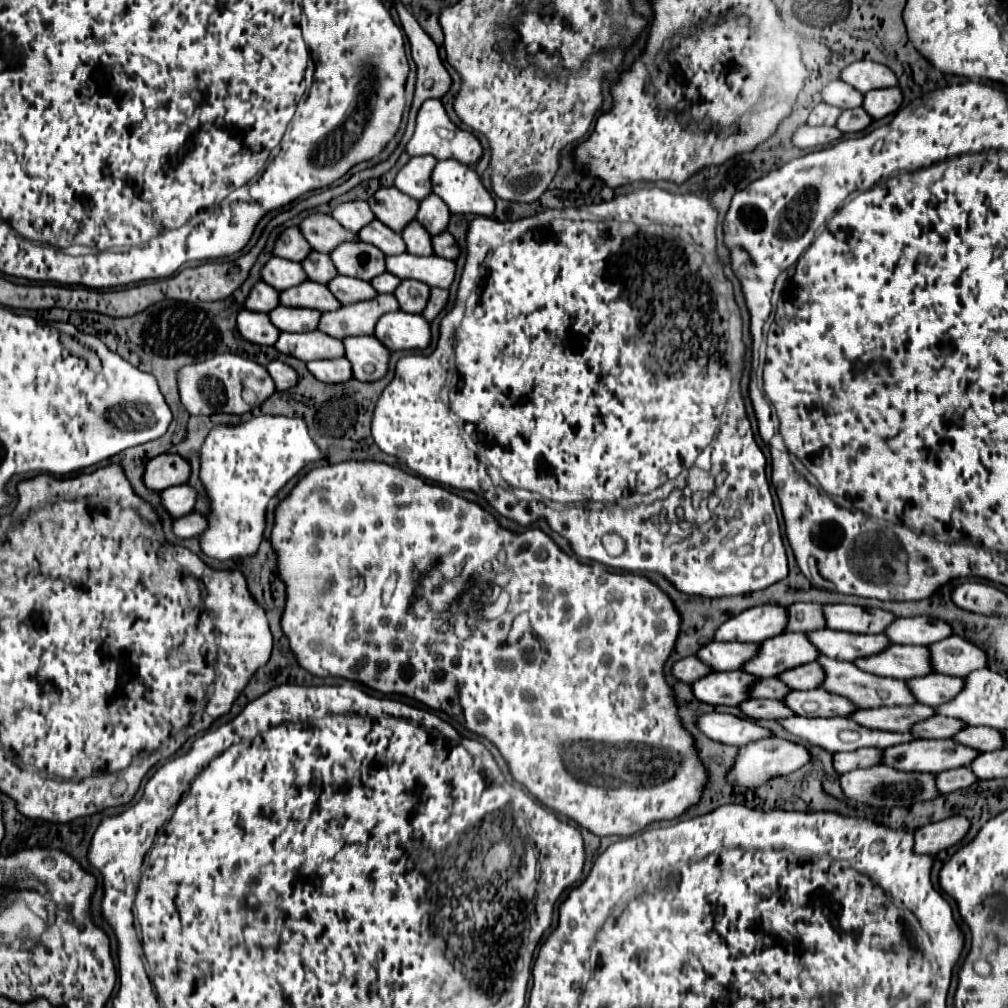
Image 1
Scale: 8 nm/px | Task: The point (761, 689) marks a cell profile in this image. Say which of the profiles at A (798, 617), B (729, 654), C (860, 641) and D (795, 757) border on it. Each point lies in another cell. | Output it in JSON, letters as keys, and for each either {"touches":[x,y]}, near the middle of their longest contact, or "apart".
{"A":"apart","B":"apart","C":"apart","D":"apart"}

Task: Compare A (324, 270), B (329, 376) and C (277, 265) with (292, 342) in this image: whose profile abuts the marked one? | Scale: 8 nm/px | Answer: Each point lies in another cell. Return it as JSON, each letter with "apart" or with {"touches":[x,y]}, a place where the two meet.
{"A":"apart","B":{"touches":[325,359]},"C":"apart"}

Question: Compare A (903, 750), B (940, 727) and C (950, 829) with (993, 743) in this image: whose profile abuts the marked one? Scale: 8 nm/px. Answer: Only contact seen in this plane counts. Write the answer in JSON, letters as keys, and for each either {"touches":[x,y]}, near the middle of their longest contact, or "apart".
{"A":{"touches":[966,745]},"B":{"touches":[958,732]},"C":"apart"}

